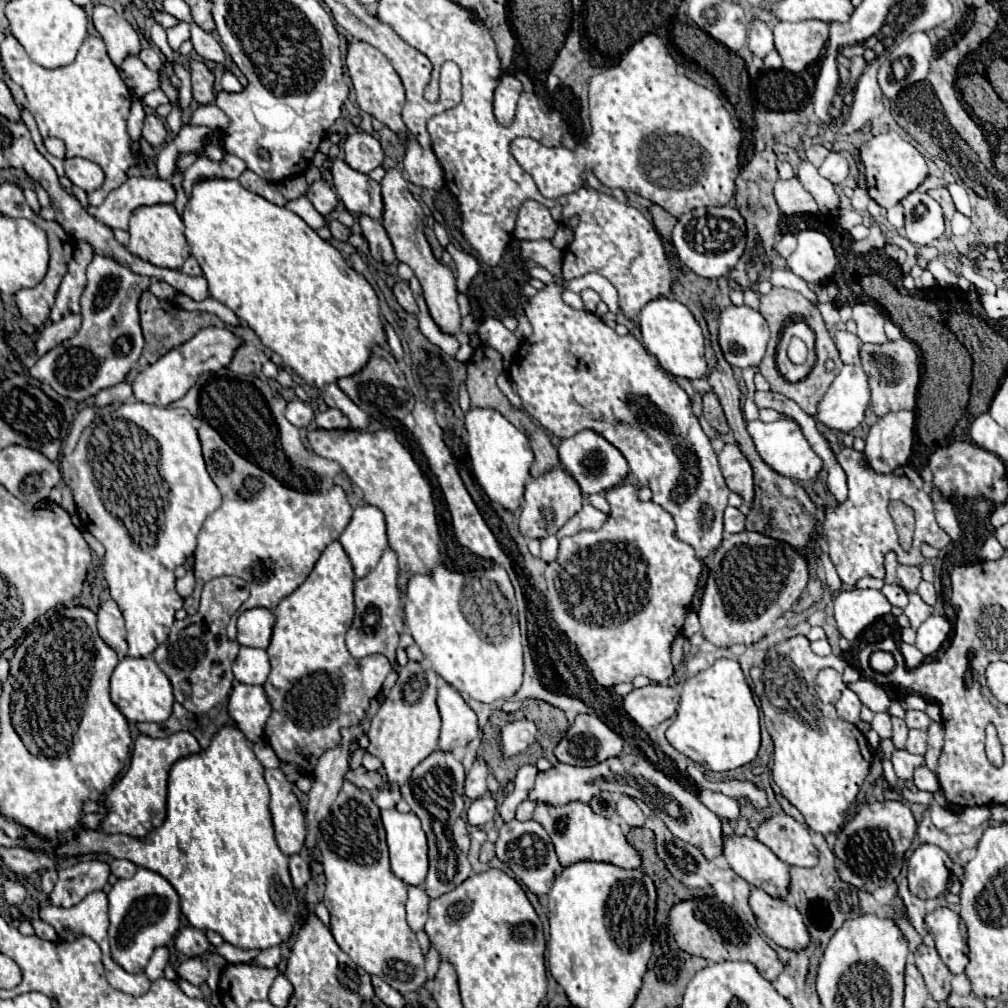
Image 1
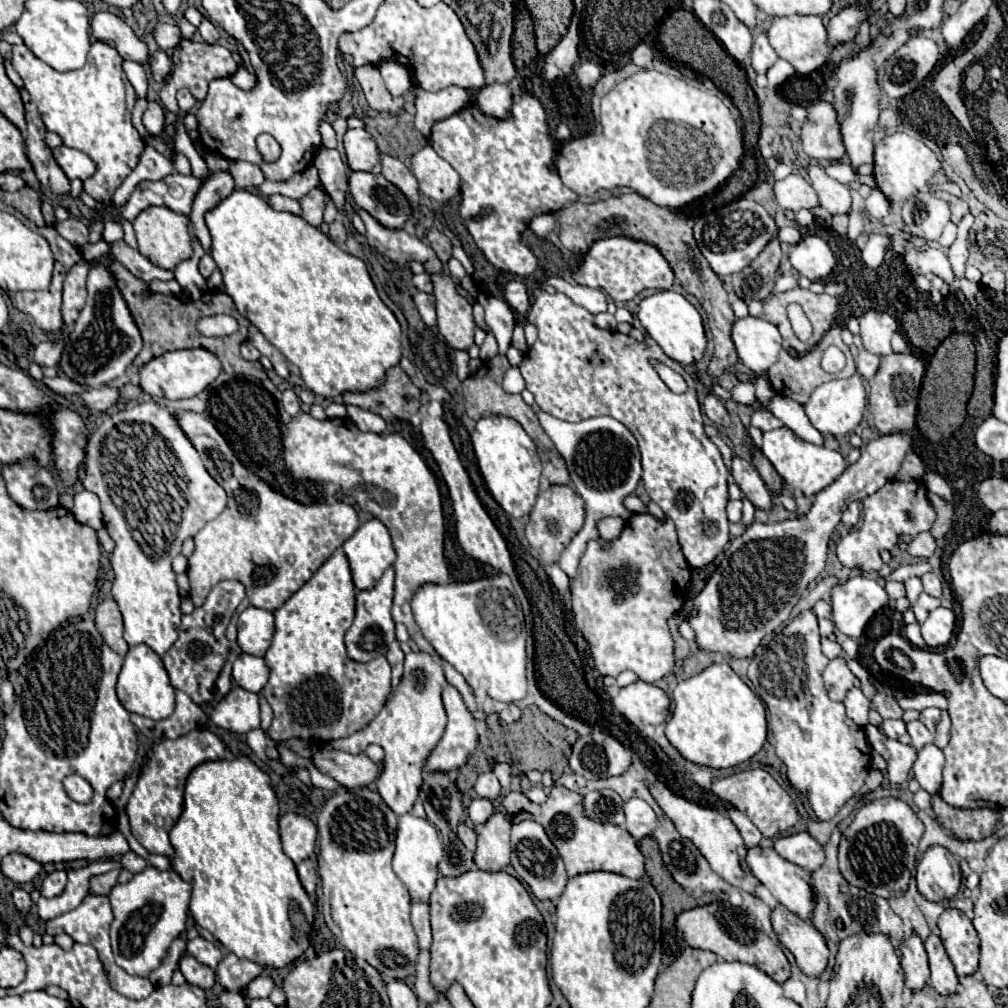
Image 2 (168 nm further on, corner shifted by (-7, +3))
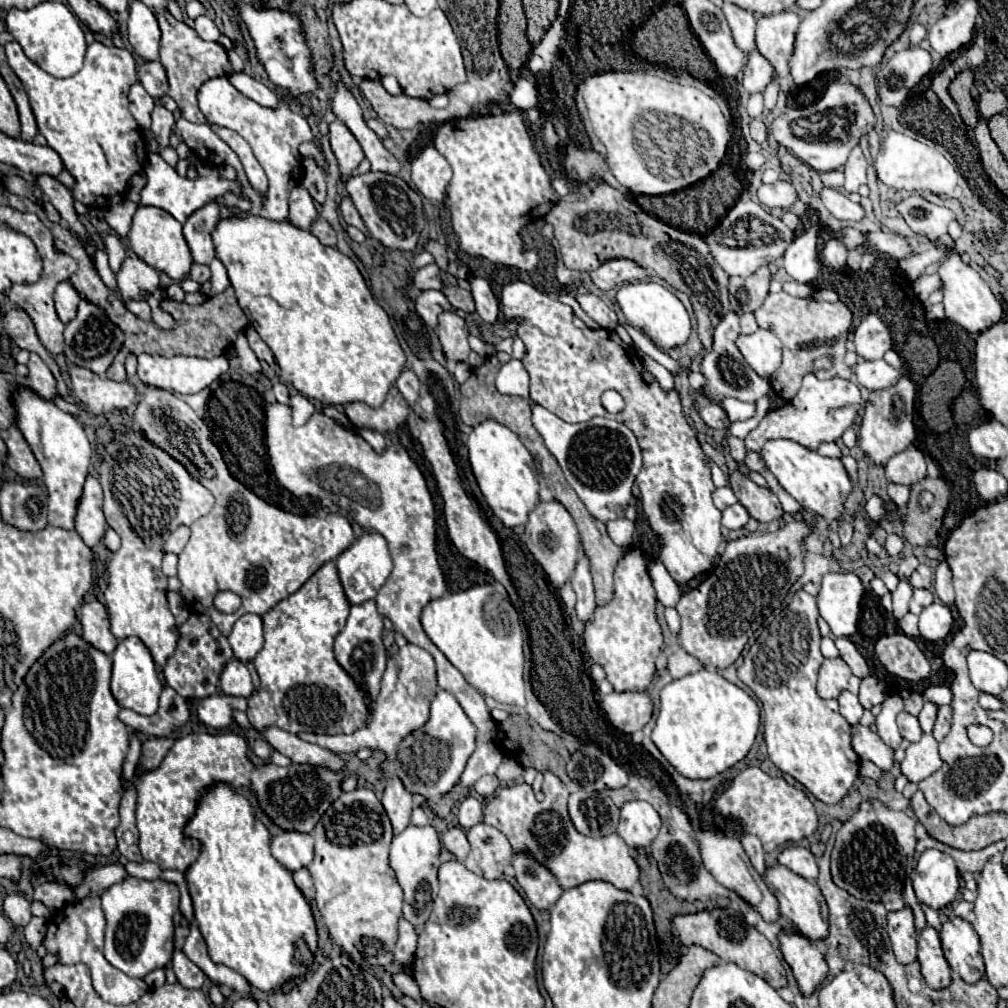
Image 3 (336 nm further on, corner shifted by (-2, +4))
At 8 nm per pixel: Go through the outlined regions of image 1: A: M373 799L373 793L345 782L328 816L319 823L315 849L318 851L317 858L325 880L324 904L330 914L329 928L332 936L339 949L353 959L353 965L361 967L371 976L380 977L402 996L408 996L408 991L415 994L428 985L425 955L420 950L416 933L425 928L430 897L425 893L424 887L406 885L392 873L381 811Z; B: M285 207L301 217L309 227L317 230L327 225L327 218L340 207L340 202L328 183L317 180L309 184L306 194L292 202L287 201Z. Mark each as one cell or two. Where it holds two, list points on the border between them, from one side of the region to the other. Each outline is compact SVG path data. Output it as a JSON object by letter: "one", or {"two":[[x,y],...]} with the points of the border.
{"A":{"two":[[408,885],[404,910],[407,925],[415,933]]},"B":{"two":[[306,194],[305,196],[309,202],[326,218]]}}

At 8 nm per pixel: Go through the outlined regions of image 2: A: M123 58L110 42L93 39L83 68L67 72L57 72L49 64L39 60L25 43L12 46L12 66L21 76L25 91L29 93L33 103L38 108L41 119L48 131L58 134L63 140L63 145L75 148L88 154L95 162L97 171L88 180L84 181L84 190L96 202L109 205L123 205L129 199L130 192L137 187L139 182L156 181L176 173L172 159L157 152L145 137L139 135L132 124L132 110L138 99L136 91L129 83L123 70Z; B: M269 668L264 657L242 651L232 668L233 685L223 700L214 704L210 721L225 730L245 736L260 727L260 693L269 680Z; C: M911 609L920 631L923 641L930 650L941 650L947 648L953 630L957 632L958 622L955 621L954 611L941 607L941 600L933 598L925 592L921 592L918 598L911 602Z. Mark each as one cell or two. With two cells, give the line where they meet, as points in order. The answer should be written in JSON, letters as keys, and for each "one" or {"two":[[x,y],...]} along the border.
{"A":{"two":[[142,137],[143,147],[138,159],[114,191],[112,202]]},"B":{"two":[[233,684],[238,684],[245,689],[259,693]]},"C":{"two":[[940,607],[933,609],[919,624]]}}

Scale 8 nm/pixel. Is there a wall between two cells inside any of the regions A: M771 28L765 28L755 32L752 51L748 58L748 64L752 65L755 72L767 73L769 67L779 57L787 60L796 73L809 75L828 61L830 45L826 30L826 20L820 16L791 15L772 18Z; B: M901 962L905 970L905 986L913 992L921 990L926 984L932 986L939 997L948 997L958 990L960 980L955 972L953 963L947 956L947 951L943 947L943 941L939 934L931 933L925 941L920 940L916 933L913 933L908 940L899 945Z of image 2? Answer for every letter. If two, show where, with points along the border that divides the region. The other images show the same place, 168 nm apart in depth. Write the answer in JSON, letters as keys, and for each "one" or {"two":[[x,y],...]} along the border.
{"A":{"two":[[765,29],[769,43],[779,56]]},"B":{"two":[[924,941],[923,946],[929,969],[928,983]]}}

